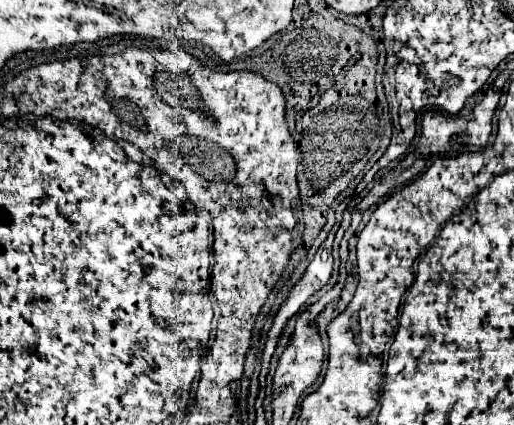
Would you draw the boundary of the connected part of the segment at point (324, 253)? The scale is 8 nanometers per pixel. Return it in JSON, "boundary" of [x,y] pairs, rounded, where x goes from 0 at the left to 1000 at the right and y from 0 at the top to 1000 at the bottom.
{"boundary":[[[623,581],[611,600],[611,609],[603,614],[603,628],[595,628],[588,656],[564,680],[564,689],[556,694],[553,713],[545,718],[541,736],[533,741],[533,755],[529,755],[529,769],[521,779],[521,802],[514,812],[514,835],[510,835],[510,873],[506,873],[506,920],[514,915],[514,892],[521,882],[521,859],[525,859],[525,840],[533,831],[533,816],[537,816],[537,802],[541,802],[541,788],[549,784],[549,769],[556,765],[560,746],[576,741],[580,727],[595,713],[595,704],[626,680],[638,656],[642,656],[642,642],[646,642],[646,600],[642,600],[642,586],[634,581]]]}

